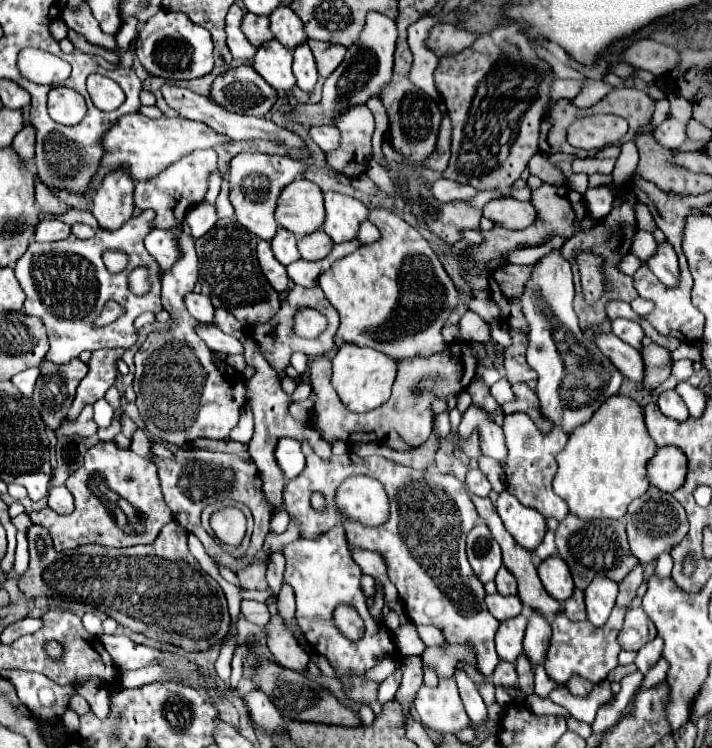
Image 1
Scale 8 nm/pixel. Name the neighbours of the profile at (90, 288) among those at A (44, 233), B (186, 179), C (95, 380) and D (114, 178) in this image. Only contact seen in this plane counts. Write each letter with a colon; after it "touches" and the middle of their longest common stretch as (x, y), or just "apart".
A: touches (52, 241)
B: touches (153, 217)
C: touches (109, 348)
D: touches (116, 228)

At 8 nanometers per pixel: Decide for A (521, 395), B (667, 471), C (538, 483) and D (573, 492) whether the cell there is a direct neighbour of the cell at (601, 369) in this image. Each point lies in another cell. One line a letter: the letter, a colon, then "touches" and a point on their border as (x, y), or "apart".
A: touches (540, 413)
B: apart
C: touches (561, 429)
D: touches (593, 413)

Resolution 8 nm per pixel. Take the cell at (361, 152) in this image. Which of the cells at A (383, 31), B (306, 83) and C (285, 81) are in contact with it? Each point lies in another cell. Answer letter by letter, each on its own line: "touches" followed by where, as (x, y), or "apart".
A: touches (346, 110)
B: apart
C: apart

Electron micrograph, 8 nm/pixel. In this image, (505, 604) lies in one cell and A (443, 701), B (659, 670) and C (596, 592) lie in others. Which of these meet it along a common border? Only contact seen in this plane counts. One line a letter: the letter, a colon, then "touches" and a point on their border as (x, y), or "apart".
A: apart
B: apart
C: apart

